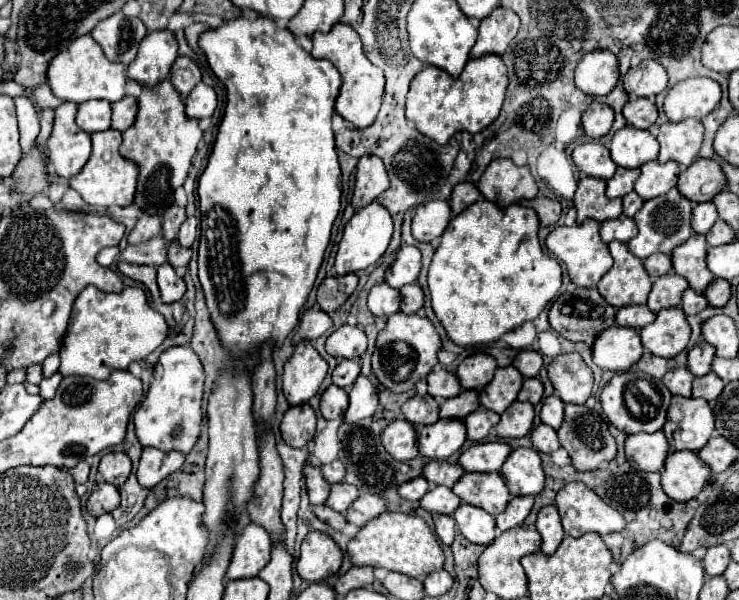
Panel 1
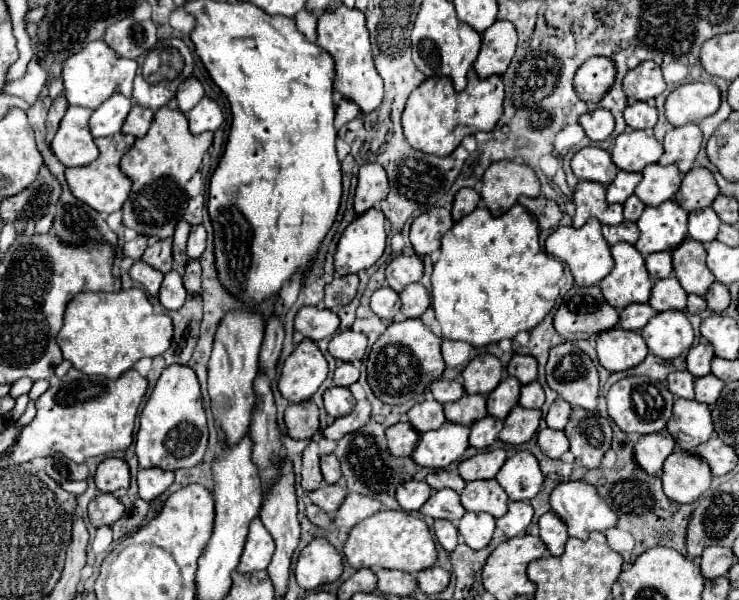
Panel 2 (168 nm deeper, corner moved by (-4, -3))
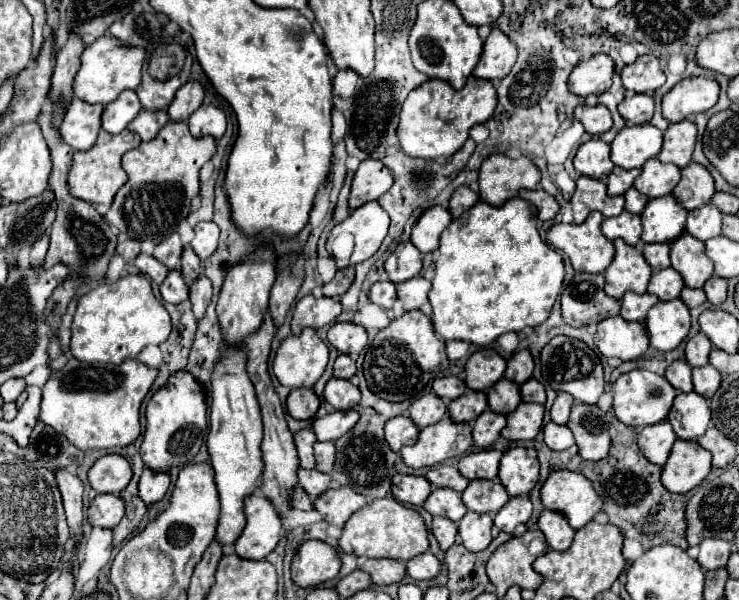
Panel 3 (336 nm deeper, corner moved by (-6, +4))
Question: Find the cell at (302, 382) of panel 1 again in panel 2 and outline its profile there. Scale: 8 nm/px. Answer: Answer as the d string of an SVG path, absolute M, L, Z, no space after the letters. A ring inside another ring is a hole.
M304 339L284 361L278 381L280 393L290 403L308 401L328 375L328 363L312 339Z

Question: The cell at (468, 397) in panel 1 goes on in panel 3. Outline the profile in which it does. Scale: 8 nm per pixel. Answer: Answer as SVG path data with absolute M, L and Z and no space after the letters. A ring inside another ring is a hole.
M468 390L448 404L448 414L454 422L474 422L486 408L486 394Z

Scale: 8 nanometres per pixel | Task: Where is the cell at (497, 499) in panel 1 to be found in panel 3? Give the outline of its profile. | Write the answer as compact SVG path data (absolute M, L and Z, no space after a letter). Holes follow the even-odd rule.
M472 480L462 492L462 502L468 506L468 510L478 514L498 512L506 504L506 500L506 490L500 482L494 480Z

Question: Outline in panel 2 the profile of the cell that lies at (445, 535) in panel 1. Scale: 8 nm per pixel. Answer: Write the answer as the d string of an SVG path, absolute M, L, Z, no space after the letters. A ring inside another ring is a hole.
M438 519L434 523L434 533L438 537L438 543L450 553L456 549L458 545L458 529L454 527L454 523L450 521L444 521L444 519Z

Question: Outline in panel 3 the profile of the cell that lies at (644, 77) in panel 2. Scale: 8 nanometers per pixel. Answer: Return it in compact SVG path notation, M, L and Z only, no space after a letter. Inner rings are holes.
M644 54L634 64L624 66L620 76L626 90L634 90L642 94L652 94L656 88L660 88L666 82L660 62L654 54Z

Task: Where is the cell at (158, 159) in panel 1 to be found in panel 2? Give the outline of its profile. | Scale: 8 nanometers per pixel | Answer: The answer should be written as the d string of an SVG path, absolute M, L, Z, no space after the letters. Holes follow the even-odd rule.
M160 107L154 113L148 133L132 145L132 149L122 157L122 173L134 183L122 207L122 223L136 233L146 233L150 237L172 237L176 223L182 219L186 209L186 183L200 169L204 151L212 145L212 133L192 135L188 131L188 119L182 111L172 107Z

